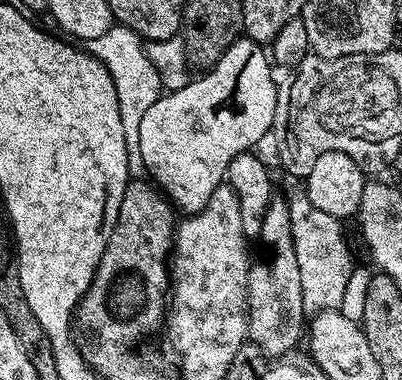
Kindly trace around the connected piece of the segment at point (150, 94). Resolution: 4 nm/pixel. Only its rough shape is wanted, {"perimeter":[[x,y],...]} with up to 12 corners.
{"perimeter":[[115,25],[84,43],[116,85],[133,179],[147,176],[140,122],[163,95],[146,43]]}

